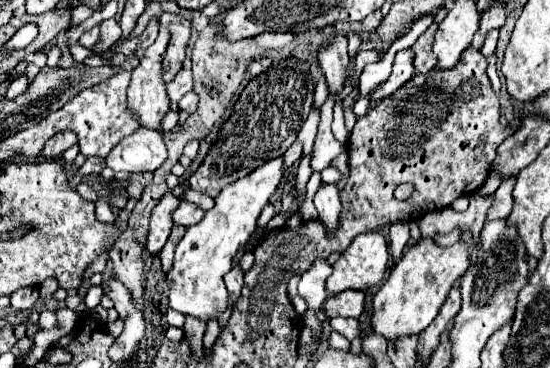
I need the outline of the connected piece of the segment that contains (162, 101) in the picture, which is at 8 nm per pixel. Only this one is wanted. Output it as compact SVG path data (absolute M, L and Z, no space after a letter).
M159 25L159 35L157 35L155 43L145 49L141 63L131 73L131 85L129 85L129 93L127 93L127 101L129 101L131 111L139 115L139 123L143 127L151 127L151 129L159 129L161 119L169 111L169 97L165 91L165 81L161 77L161 61L163 61L167 43L169 43L169 31L167 31L167 27Z

